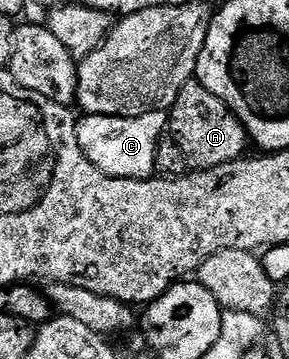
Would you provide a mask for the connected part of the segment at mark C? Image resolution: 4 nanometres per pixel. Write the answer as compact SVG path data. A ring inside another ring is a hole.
M167 112L144 113L140 117L125 119L124 117L112 117L111 115L86 115L77 120L78 140L80 149L106 175L114 179L149 179L154 175L154 162L156 161L156 145L167 134Z

